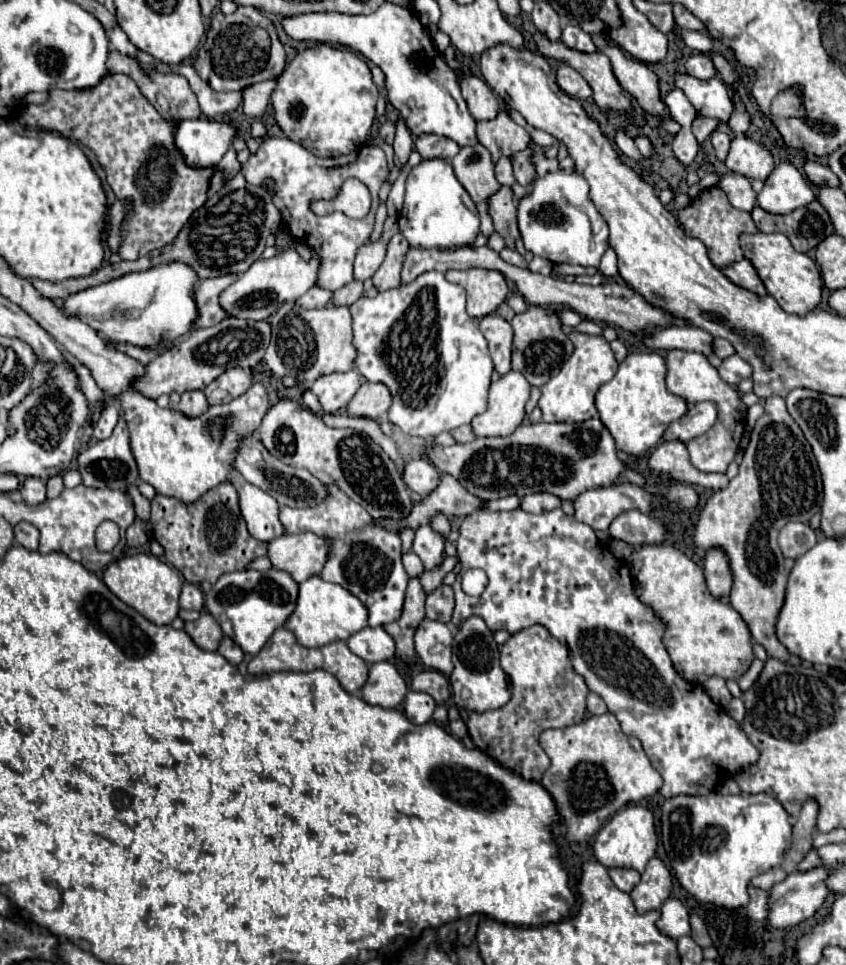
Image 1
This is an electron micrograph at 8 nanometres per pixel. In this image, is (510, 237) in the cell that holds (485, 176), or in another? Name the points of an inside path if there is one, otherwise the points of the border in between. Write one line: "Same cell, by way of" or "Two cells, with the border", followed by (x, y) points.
Two cells, with the border (495, 231), (492, 217), (489, 215), (489, 201), (503, 185)

